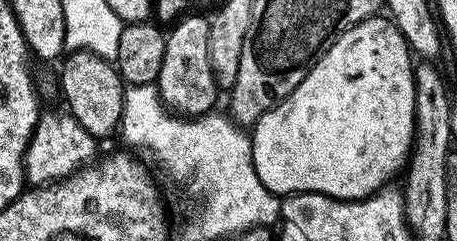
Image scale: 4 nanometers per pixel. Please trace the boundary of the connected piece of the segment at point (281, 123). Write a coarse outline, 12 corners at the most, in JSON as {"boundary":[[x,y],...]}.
{"boundary":[[340,34],[250,134],[277,196],[363,200],[409,157],[408,41]]}

